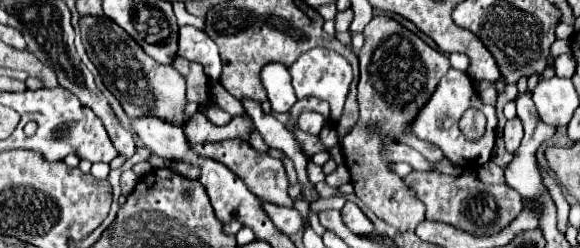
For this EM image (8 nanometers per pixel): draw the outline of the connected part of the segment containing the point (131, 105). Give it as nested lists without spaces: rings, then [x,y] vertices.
[[[80,17],[80,33],[90,61],[100,71],[104,85],[122,103],[128,117],[138,119],[152,115],[176,127],[182,127],[188,121],[188,117],[184,115],[184,109],[188,105],[186,81],[174,67],[160,65],[152,57],[148,57],[144,49],[108,17]]]

